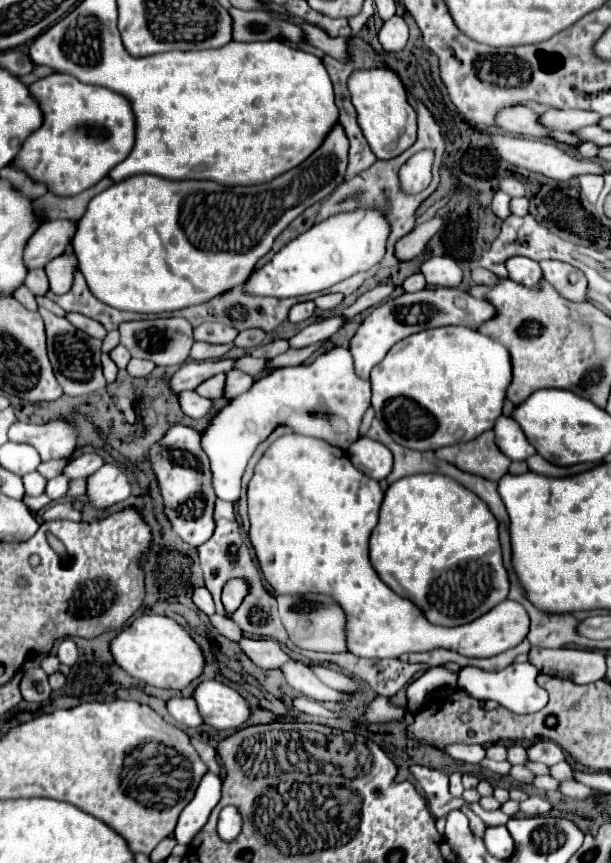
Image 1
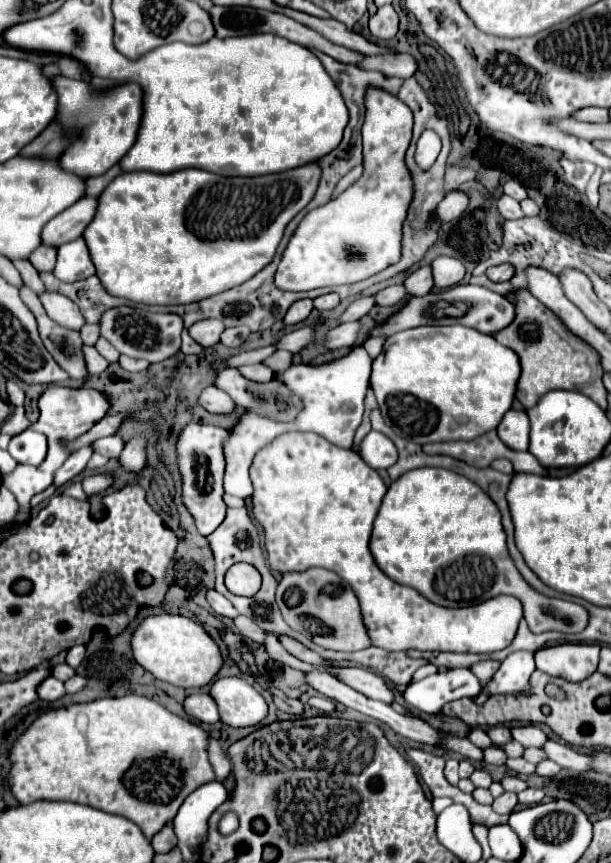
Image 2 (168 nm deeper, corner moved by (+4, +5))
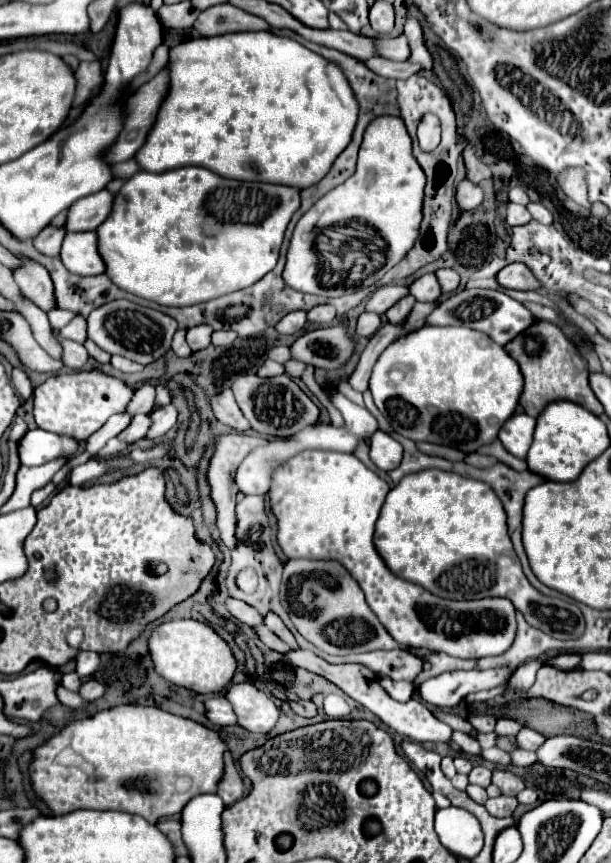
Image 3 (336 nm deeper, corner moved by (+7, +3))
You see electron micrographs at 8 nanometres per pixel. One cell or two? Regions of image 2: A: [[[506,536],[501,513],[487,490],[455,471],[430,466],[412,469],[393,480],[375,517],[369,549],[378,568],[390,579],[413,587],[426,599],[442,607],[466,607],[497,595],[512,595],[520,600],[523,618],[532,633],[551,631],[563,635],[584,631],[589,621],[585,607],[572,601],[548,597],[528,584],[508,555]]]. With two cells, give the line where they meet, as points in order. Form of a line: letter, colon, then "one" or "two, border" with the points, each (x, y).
A: one

